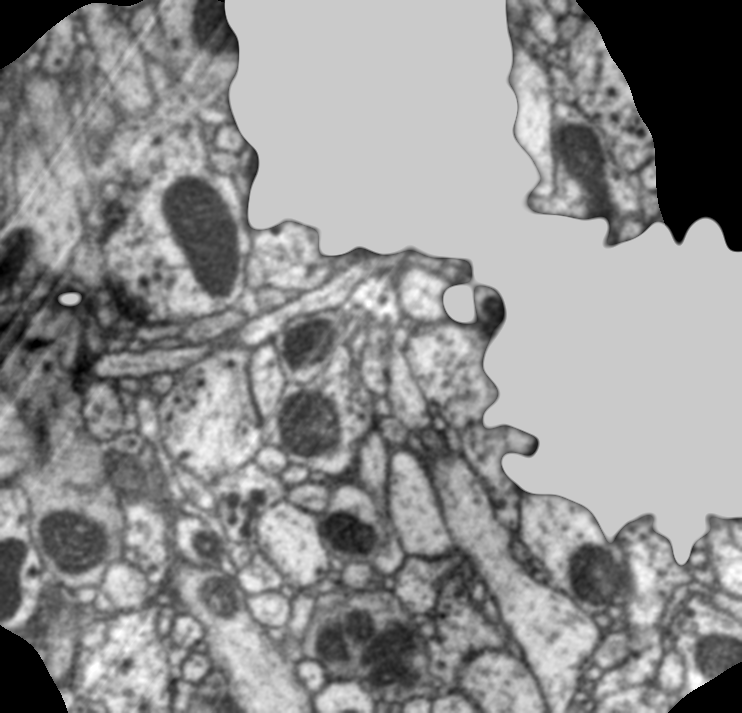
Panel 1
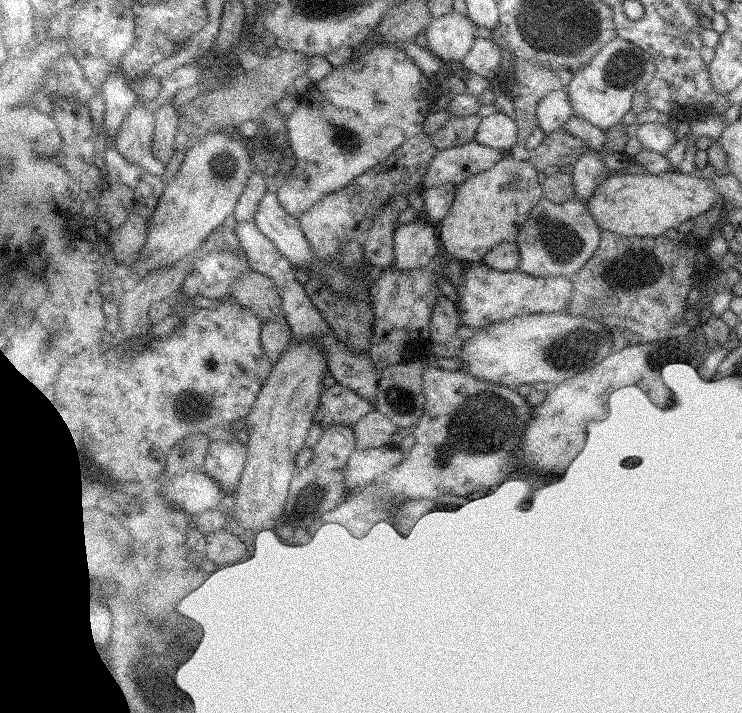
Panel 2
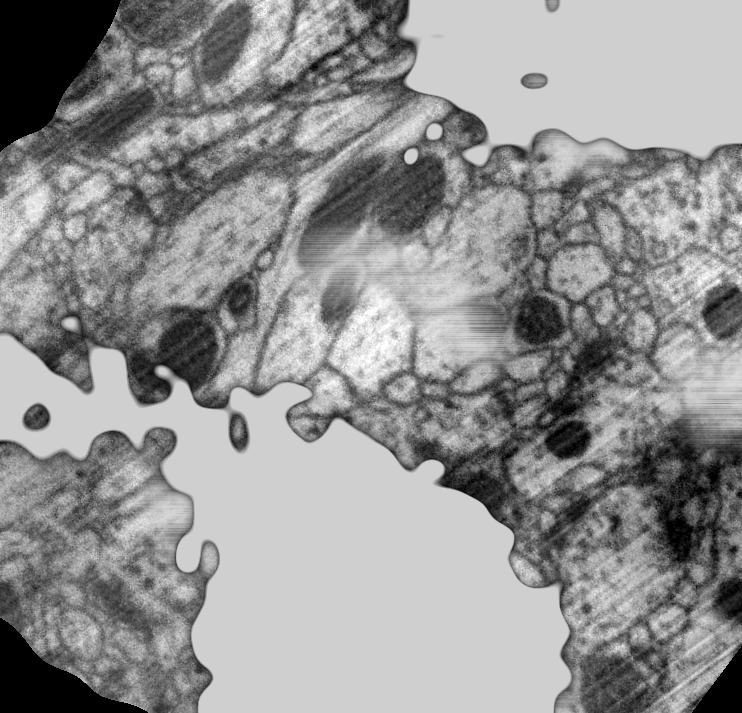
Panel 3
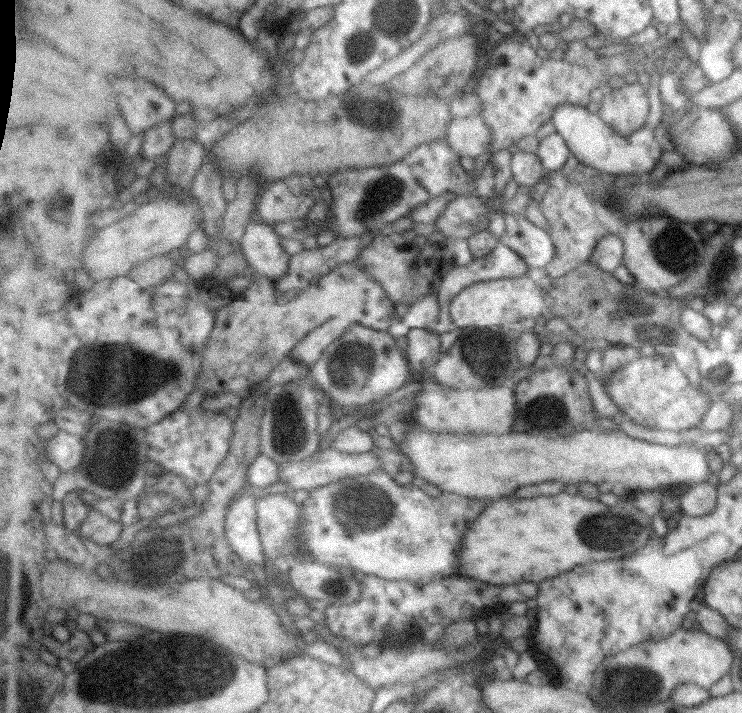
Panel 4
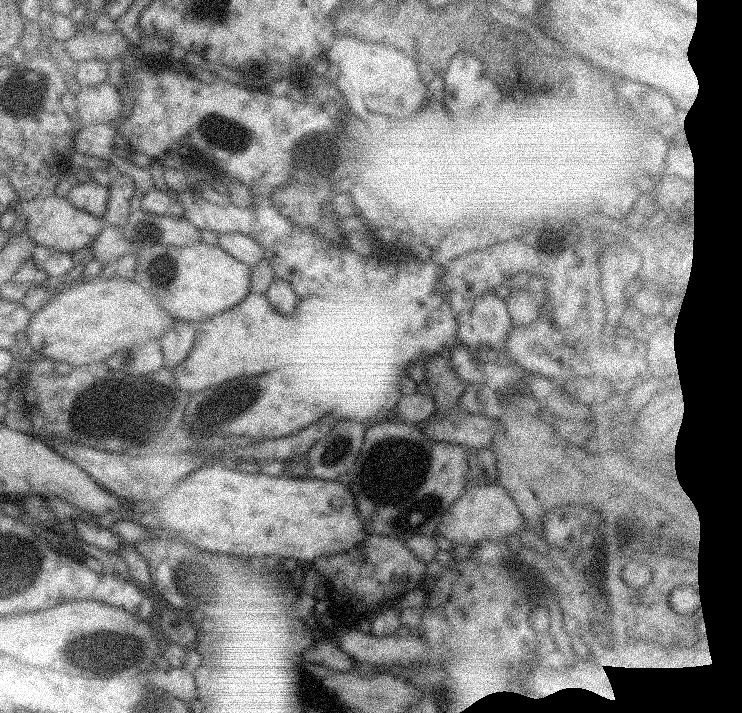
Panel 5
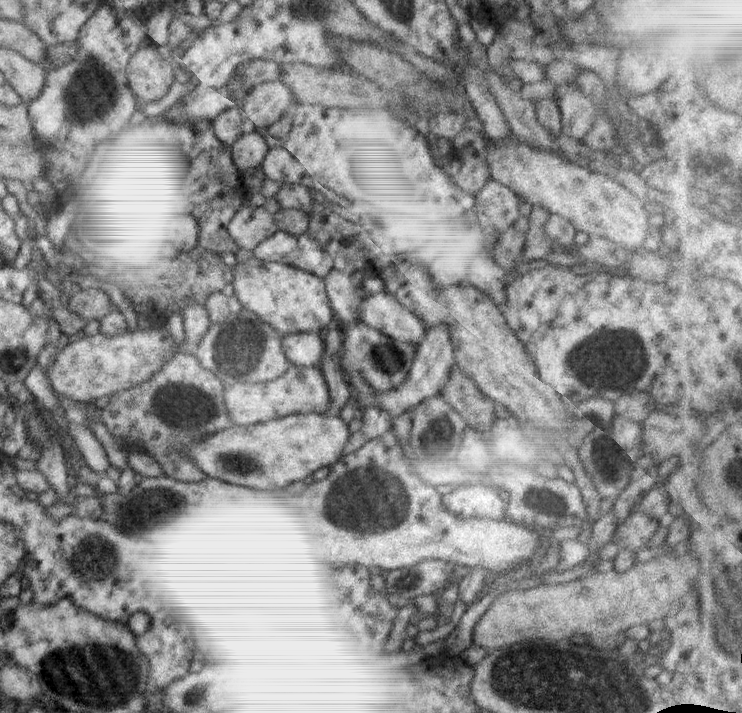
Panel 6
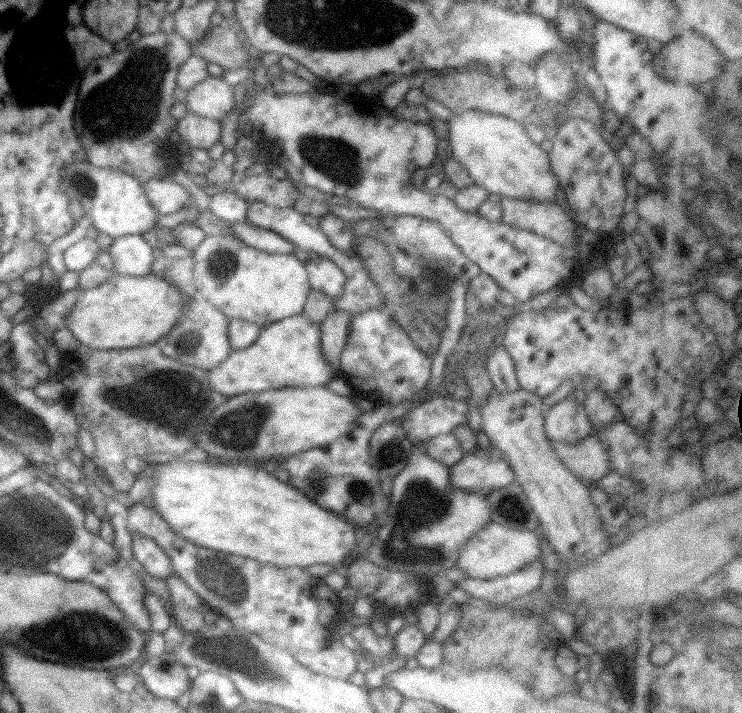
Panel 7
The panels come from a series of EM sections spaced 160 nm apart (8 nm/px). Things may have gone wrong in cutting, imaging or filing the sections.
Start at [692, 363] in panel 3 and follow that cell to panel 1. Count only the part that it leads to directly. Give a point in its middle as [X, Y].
[126, 585]

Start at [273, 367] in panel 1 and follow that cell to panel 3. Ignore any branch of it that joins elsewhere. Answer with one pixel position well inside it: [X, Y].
[481, 374]

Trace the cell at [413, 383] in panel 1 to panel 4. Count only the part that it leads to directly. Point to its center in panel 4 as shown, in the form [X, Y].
[327, 467]

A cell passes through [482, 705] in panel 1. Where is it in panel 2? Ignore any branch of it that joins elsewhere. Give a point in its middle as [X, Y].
[642, 206]

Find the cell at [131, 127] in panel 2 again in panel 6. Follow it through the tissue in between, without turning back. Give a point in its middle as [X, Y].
[578, 113]

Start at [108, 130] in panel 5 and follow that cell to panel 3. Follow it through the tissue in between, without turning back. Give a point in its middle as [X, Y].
[641, 329]

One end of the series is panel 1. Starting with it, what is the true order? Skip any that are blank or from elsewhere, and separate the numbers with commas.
1, 4, 6, 2, 7, 5, 3

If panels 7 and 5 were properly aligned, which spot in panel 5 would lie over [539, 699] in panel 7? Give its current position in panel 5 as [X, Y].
[530, 648]

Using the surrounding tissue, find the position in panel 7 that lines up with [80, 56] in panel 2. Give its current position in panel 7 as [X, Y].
[594, 9]

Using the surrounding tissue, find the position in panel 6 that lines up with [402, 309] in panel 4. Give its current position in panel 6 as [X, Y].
[376, 296]

